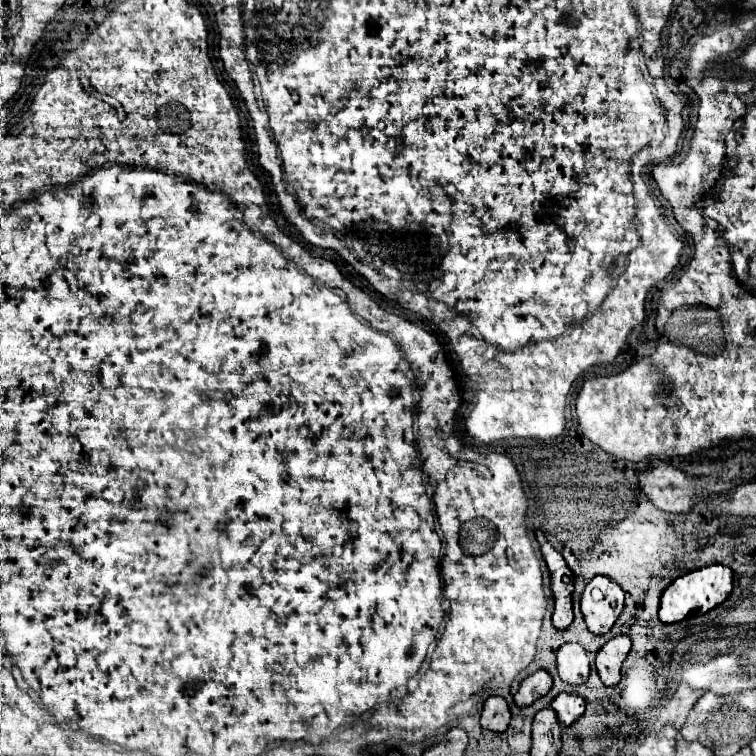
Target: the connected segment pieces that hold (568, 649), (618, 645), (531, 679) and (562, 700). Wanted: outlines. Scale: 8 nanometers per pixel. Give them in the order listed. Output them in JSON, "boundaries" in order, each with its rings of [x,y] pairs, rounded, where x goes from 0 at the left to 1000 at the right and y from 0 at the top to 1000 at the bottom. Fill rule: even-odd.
{"boundaries":[[[[746,852],[738,860],[738,892],[751,905],[770,905],[780,894],[780,873],[767,852]]],[[[817,839],[817,841],[807,844],[788,865],[788,884],[791,884],[794,899],[802,907],[812,907],[820,902],[820,884],[823,884],[825,870],[831,868],[833,857],[836,857],[833,841]]],[[[709,886],[698,897],[688,902],[685,915],[680,918],[680,929],[685,934],[701,934],[714,921],[720,921],[730,910],[730,894],[725,886]]],[[[741,915],[733,926],[730,926],[730,939],[735,942],[738,952],[743,958],[757,958],[775,937],[775,926],[772,921],[762,918],[762,915]]]]}

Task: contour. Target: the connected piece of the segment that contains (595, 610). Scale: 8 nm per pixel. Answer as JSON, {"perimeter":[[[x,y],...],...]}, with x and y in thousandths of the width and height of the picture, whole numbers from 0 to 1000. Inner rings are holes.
{"perimeter":[[[786,762],[767,791],[775,828],[786,839],[802,839],[825,804],[823,778],[804,762]]]}

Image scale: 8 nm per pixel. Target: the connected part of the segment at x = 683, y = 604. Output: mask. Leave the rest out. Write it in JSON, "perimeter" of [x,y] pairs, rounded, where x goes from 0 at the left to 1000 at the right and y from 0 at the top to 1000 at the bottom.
{"perimeter":[[[939,746],[894,765],[876,786],[873,796],[873,820],[881,825],[899,823],[913,812],[934,812],[937,807],[955,799],[968,780],[968,754],[958,746]]]}

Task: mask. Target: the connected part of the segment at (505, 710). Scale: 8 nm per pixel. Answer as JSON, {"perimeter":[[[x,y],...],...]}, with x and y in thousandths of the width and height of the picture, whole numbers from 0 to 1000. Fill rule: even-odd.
{"perimeter":[[[648,921],[640,929],[638,950],[635,950],[638,963],[653,966],[653,968],[667,968],[675,958],[675,937],[664,921]]]}

